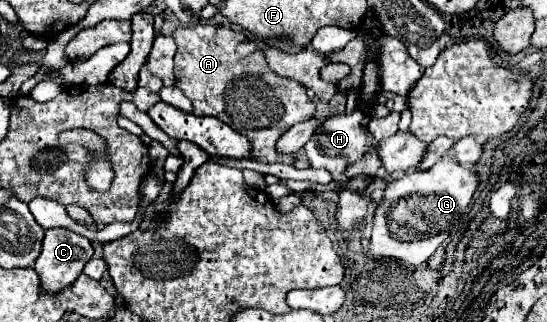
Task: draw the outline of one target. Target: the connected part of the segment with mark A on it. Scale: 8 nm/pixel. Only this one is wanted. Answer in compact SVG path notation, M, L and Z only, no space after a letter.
M193 24L193 26L179 26L173 32L173 38L177 42L177 54L175 54L175 86L183 90L183 94L193 104L193 114L199 116L215 116L229 124L239 134L247 136L251 142L251 158L259 162L277 162L279 152L275 148L277 140L297 122L311 120L315 114L315 104L307 98L307 88L299 84L297 80L283 78L267 68L265 56L261 52L255 52L251 56L237 56L235 46L239 40L245 40L241 32L233 32L227 26L211 26L211 24Z

